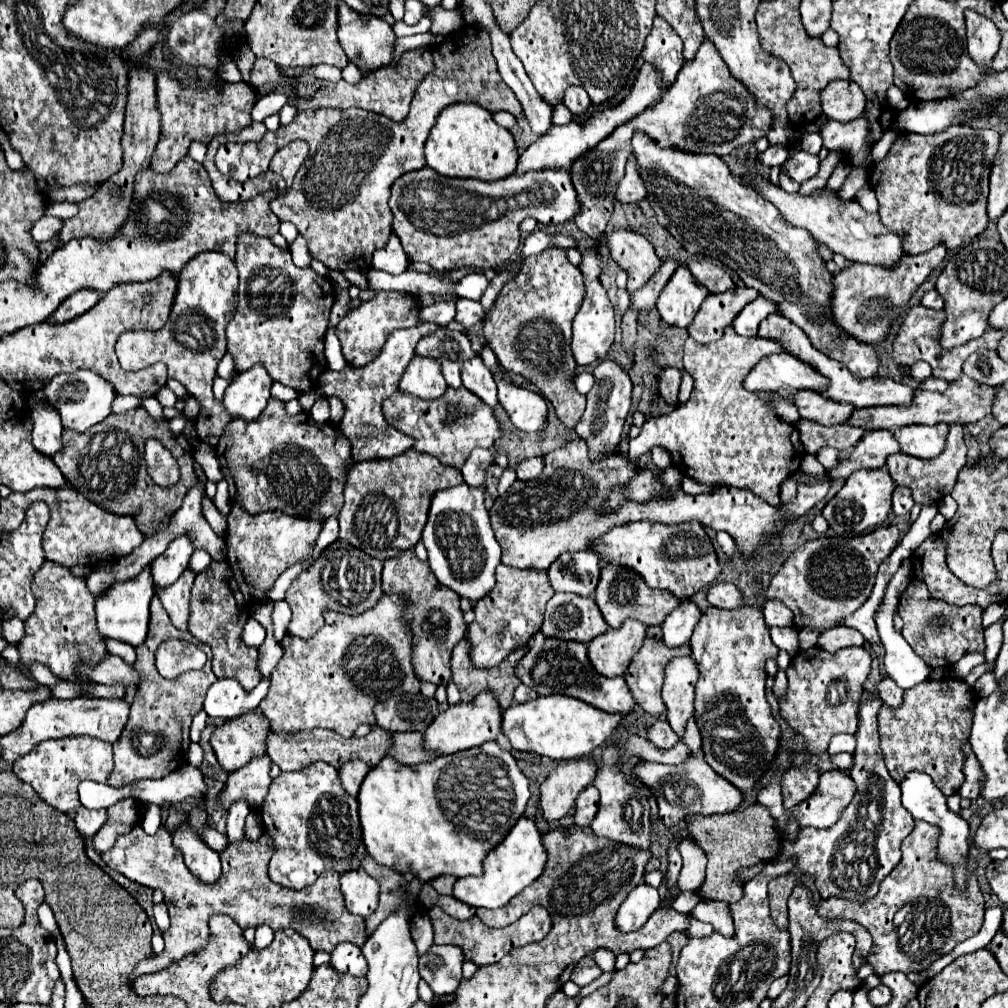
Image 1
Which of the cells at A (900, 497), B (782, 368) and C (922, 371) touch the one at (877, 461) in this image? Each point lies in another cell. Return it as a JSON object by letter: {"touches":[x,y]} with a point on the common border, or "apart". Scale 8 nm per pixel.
{"A":"apart","B":"apart","C":"apart"}

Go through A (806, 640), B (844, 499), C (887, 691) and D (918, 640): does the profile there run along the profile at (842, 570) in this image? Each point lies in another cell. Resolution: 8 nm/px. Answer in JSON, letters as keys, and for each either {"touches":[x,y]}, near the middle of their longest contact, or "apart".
{"A":{"touches":[811,628]},"B":{"touches":[870,531]},"C":"apart","D":"apart"}

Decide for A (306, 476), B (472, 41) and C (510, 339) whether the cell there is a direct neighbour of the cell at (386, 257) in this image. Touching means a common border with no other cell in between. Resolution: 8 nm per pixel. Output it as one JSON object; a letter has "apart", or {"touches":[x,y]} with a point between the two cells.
{"A":"apart","B":{"touches":[379,249]},"C":"apart"}

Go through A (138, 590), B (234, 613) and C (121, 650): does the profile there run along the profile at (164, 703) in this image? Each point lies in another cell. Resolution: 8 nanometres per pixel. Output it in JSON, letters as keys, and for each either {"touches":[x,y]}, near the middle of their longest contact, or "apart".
{"A":{"touches":[148,622]},"B":{"touches":[210,650]},"C":{"touches":[135,655]}}

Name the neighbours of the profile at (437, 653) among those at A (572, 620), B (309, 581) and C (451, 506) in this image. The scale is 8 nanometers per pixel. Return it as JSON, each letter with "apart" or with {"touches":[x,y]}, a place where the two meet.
{"A":"apart","B":{"touches":[381,578]},"C":{"touches":[439,581]}}

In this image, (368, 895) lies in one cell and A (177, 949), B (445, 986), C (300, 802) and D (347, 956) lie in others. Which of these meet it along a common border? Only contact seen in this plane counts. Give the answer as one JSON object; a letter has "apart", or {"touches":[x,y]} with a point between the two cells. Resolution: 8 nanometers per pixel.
{"A":{"touches":[343,900]},"B":"apart","C":{"touches":[350,868]},"D":"apart"}

